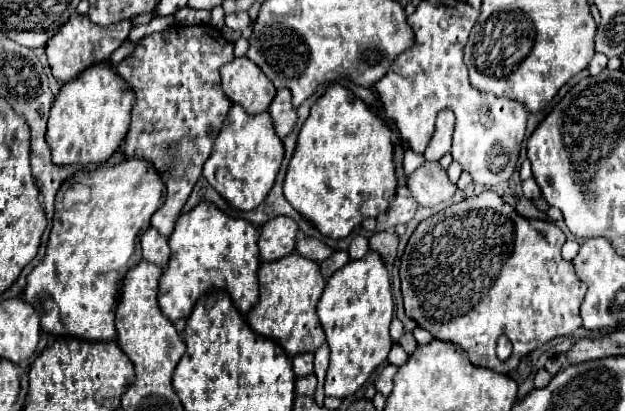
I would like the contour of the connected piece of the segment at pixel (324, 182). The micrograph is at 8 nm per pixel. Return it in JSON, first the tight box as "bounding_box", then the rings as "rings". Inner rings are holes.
{"bounding_box":[283,85,397,239],"rings":[[[331,85],[311,107],[289,163],[283,195],[295,211],[333,239],[347,237],[363,219],[387,213],[397,177],[389,127],[343,85]]]}

